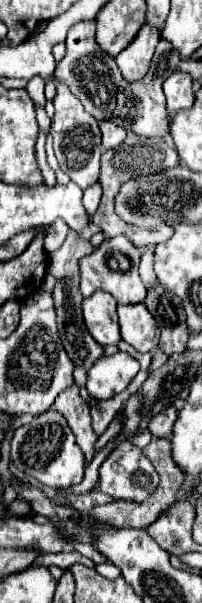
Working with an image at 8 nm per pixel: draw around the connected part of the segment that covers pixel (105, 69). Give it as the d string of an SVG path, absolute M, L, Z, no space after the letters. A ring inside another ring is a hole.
M82 21L70 27L66 37L66 55L56 65L52 81L62 81L70 87L72 95L78 97L84 109L96 121L112 121L122 129L130 129L140 137L160 137L170 139L170 121L166 113L166 101L162 93L162 83L170 73L176 71L180 63L178 53L166 45L166 41L158 43L158 49L152 59L152 67L140 81L122 81L122 73L118 71L116 59L100 49L96 43L96 27L94 21Z

